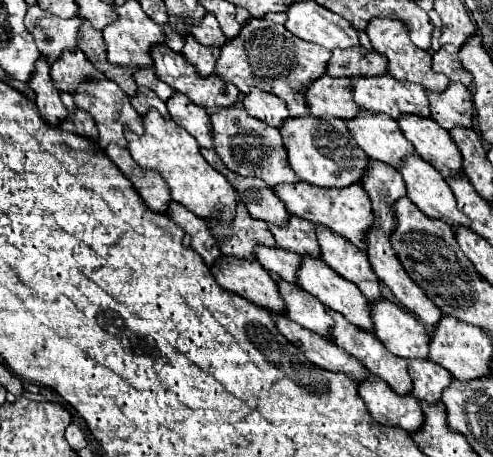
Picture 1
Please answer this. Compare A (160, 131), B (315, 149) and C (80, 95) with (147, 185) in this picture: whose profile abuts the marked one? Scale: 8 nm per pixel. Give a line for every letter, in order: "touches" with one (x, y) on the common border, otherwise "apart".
A: touches (152, 170)
B: apart
C: touches (116, 144)

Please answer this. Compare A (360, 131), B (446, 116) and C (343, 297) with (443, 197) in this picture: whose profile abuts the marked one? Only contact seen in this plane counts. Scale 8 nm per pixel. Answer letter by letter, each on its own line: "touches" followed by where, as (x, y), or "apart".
A: touches (404, 157)
B: apart
C: apart

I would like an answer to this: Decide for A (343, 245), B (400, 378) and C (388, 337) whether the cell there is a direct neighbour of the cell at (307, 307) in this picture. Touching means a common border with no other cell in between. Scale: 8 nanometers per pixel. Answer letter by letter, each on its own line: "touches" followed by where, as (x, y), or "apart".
A: apart
B: touches (332, 320)
C: apart

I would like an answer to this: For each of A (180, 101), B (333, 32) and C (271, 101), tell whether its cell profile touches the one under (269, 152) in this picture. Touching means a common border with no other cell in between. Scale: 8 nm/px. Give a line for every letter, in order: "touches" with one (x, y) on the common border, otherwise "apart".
A: touches (212, 132)
B: apart
C: touches (259, 118)

